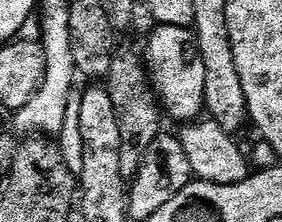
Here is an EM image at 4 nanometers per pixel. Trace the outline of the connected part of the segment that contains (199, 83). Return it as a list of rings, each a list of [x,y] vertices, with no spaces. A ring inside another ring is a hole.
[[[161,24],[147,37],[146,44],[148,44],[148,52],[146,51],[148,76],[152,79],[152,89],[159,96],[163,111],[167,115],[169,112],[176,120],[195,121],[206,108],[204,103],[206,66],[202,66],[195,31],[191,27]]]

